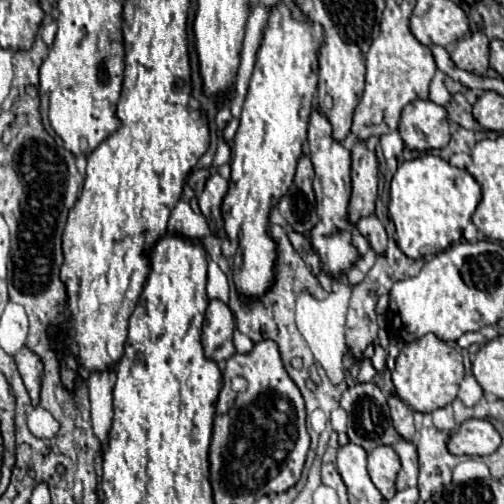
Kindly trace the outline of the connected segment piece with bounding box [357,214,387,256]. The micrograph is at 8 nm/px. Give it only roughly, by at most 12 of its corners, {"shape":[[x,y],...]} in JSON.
{"shape":[[375,214],[359,220],[357,230],[377,256],[387,250],[387,234]]}

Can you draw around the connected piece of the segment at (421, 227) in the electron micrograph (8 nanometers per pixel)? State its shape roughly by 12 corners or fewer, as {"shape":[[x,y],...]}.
{"shape":[[431,153],[403,162],[389,218],[409,258],[462,237],[481,198]]}

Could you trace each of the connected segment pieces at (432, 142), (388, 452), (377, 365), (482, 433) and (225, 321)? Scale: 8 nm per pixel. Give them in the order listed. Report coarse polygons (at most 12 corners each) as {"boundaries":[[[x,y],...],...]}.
{"boundaries":[[[431,100],[409,104],[399,122],[411,150],[449,144],[447,110]],[[391,446],[369,454],[369,476],[385,500],[397,492],[401,468]],[[375,346],[371,357],[373,367],[379,372],[386,368],[387,352]],[[467,420],[449,452],[493,454],[501,436],[489,420]],[[211,300],[203,324],[203,350],[225,362],[235,354],[229,306]]]}

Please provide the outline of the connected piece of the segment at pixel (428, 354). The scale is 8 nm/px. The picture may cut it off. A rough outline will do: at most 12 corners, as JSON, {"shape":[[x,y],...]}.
{"shape":[[427,334],[403,346],[395,394],[415,412],[457,398],[461,352]]}

